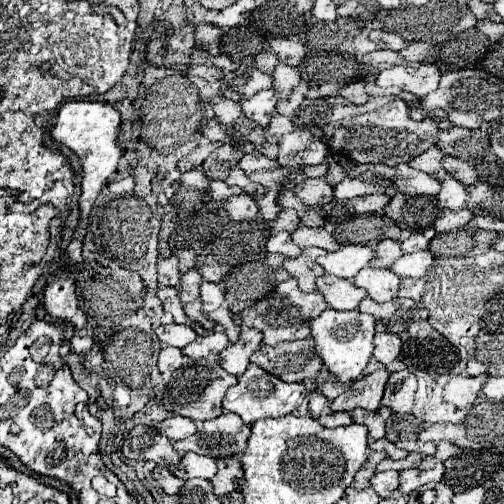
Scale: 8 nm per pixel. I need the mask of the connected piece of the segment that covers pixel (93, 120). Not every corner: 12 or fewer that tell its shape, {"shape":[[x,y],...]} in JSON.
{"shape":[[71,100],[51,138],[81,164],[79,224],[65,250],[77,264],[87,214],[117,170],[121,114]]}

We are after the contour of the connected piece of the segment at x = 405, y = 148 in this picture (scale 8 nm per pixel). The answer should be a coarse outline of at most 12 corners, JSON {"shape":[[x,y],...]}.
{"shape":[[399,98],[337,128],[329,148],[357,164],[413,160],[437,122]]}

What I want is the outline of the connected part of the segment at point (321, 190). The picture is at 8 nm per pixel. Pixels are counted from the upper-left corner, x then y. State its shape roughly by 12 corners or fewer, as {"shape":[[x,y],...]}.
{"shape":[[307,178],[293,192],[305,206],[333,200],[323,178]]}

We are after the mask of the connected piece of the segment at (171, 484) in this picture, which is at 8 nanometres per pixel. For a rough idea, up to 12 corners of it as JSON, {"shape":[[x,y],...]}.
{"shape":[[155,466],[151,474],[165,494],[177,494],[185,484],[165,466]]}

